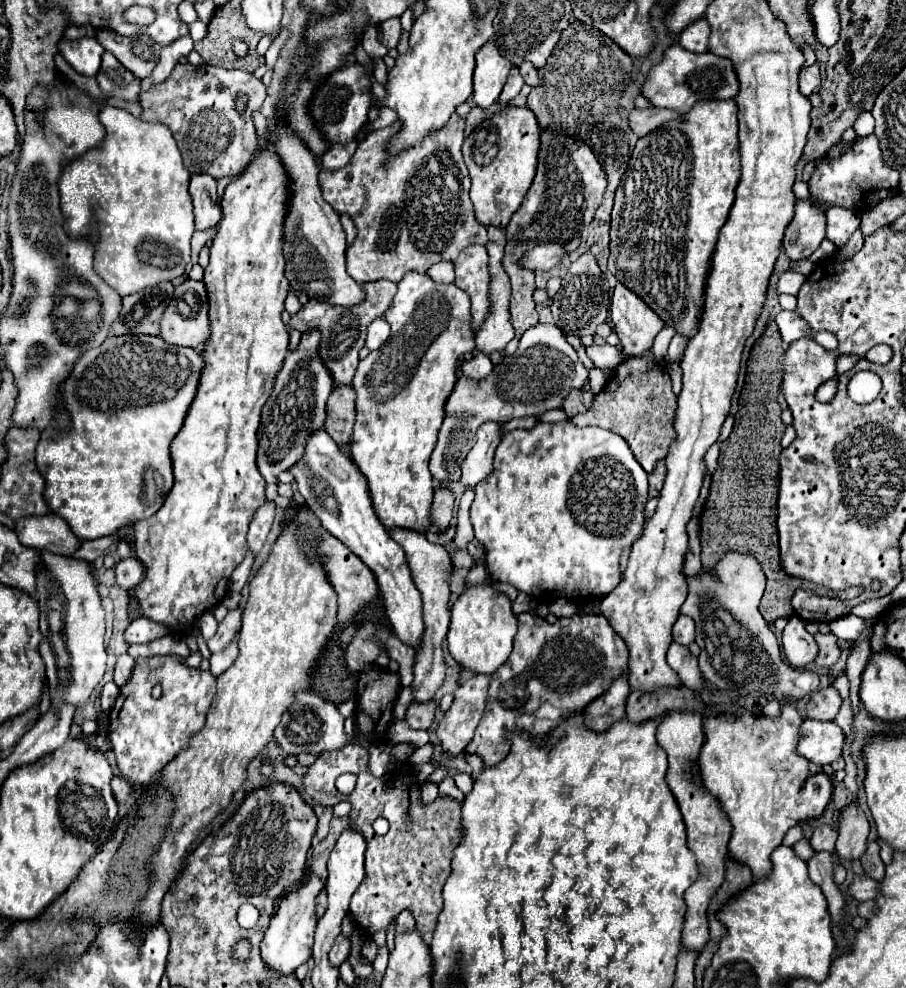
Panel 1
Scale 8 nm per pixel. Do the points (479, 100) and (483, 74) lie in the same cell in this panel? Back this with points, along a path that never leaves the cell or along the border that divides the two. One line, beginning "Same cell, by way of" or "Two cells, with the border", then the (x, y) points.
Same cell, by way of (482, 87)

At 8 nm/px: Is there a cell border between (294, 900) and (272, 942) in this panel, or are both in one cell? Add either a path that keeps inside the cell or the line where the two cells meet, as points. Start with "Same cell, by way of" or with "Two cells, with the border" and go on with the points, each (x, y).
Same cell, by way of (284, 920)

